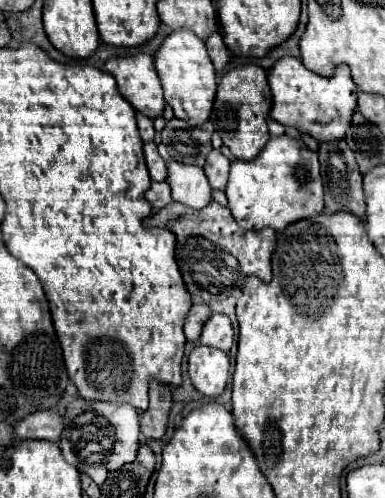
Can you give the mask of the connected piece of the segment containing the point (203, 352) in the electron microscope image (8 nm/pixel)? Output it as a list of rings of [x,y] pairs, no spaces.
[[[198,344],[188,356],[188,376],[204,396],[220,396],[228,384],[228,354],[212,346]]]

